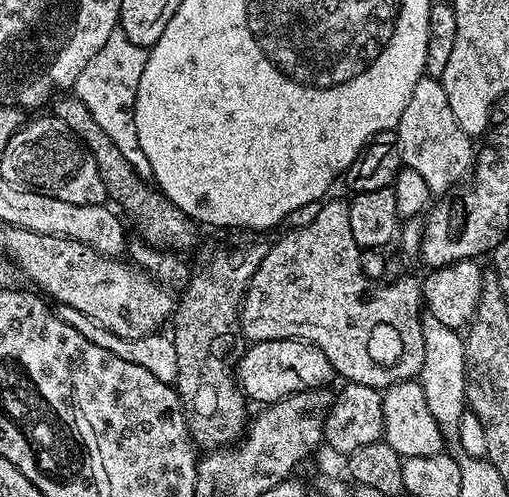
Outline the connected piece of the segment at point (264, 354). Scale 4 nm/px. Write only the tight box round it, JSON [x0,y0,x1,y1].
[234,340,334,405]

